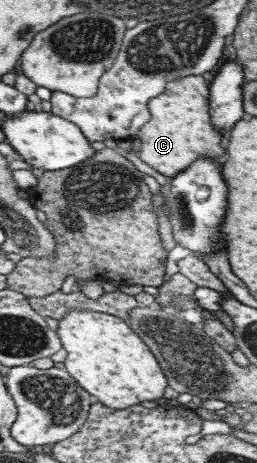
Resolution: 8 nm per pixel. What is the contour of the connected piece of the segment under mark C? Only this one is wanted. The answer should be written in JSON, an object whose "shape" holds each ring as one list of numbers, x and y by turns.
{"shape":[[185,76,165,84,164,90,148,101,150,118,137,130,141,147,136,155,140,162,164,177,175,177,201,157,219,159,225,155,221,149,221,135,213,131,209,121,208,85,202,76]]}

